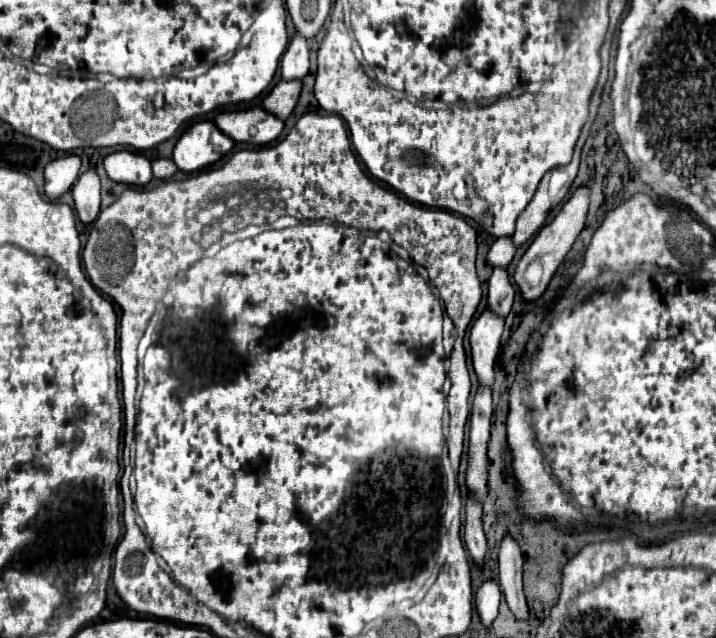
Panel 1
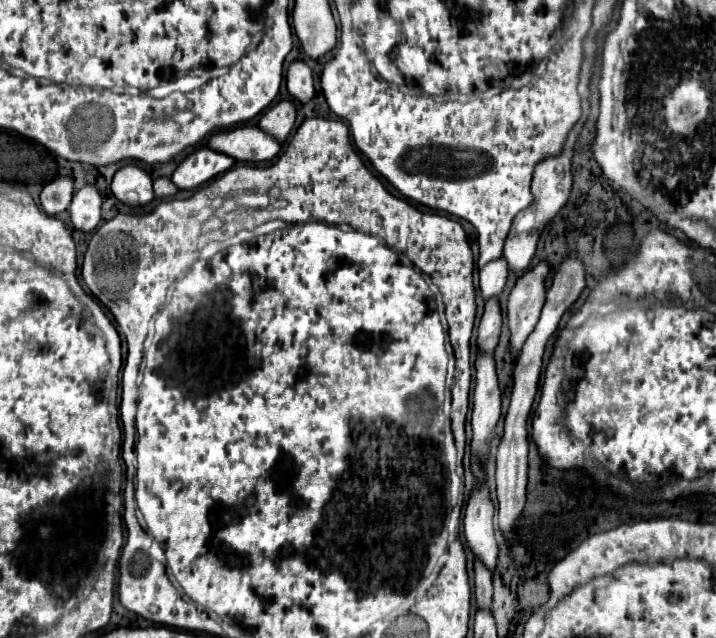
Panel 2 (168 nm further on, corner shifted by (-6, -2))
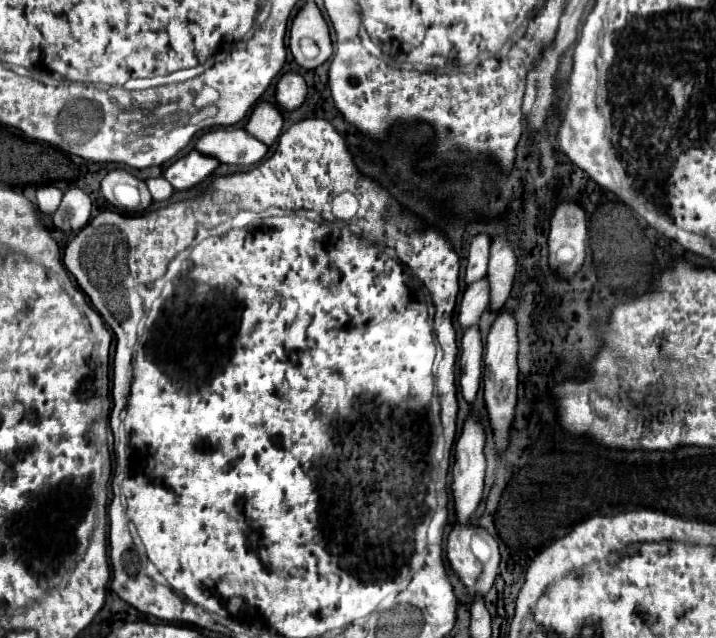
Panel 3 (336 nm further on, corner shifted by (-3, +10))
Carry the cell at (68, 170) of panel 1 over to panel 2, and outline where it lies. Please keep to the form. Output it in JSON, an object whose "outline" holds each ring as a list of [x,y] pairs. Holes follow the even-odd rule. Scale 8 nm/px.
{"outline":[[[68,178],[50,182],[48,186],[44,186],[44,190],[40,194],[40,204],[42,204],[44,212],[50,216],[64,212],[68,208],[70,200],[72,200],[72,180],[68,180]]]}

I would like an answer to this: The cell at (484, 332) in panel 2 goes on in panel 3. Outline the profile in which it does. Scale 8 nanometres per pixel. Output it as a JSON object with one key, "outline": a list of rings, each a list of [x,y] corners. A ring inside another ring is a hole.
{"outline":[[[467,328],[461,340],[461,394],[471,404],[477,396],[479,384],[481,384],[481,362],[483,362],[483,342],[481,342],[481,330]]]}

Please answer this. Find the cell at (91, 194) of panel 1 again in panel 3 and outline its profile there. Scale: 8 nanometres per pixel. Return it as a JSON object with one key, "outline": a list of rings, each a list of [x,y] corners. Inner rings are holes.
{"outline":[[[69,188],[59,204],[59,208],[53,214],[53,222],[57,228],[71,232],[71,230],[81,230],[89,218],[91,218],[91,208],[93,200],[83,188]]]}

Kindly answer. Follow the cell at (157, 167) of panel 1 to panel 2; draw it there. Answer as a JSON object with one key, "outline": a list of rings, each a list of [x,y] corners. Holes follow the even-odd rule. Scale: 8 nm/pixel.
{"outline":[[[158,178],[156,182],[154,182],[154,194],[156,194],[156,198],[170,198],[170,196],[174,196],[178,190],[176,190],[176,186],[172,184],[172,180],[170,178]]]}

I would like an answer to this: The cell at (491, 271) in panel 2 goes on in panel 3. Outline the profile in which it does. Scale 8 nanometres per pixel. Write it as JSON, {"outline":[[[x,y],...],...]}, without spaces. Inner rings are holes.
{"outline":[[[481,278],[473,282],[463,294],[463,302],[459,308],[459,324],[463,326],[463,330],[467,326],[477,324],[479,316],[487,306],[489,306],[489,280]]]}

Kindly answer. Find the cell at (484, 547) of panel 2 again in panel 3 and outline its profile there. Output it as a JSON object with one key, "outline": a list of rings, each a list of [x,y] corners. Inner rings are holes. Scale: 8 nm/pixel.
{"outline":[[[457,524],[449,534],[447,558],[451,562],[451,568],[457,572],[457,576],[461,578],[461,582],[465,584],[471,596],[487,594],[487,590],[493,586],[495,576],[499,572],[499,562],[501,562],[499,540],[495,534],[491,534],[485,528],[471,526],[471,524]]]}

